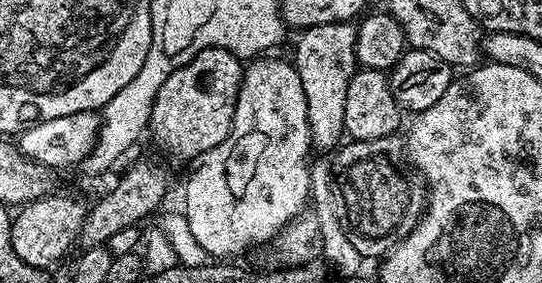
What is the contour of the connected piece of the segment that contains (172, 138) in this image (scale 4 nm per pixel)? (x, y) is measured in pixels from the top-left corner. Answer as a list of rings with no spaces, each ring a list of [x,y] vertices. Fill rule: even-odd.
[[[224,48],[201,50],[185,66],[173,70],[169,78],[165,78],[165,86],[157,90],[157,98],[153,102],[149,136],[155,139],[155,144],[163,152],[176,156],[179,160],[191,160],[202,157],[203,153],[213,150],[221,142],[227,140],[233,126],[233,114],[237,106],[237,98],[243,81],[244,65],[240,57],[234,56]]]

